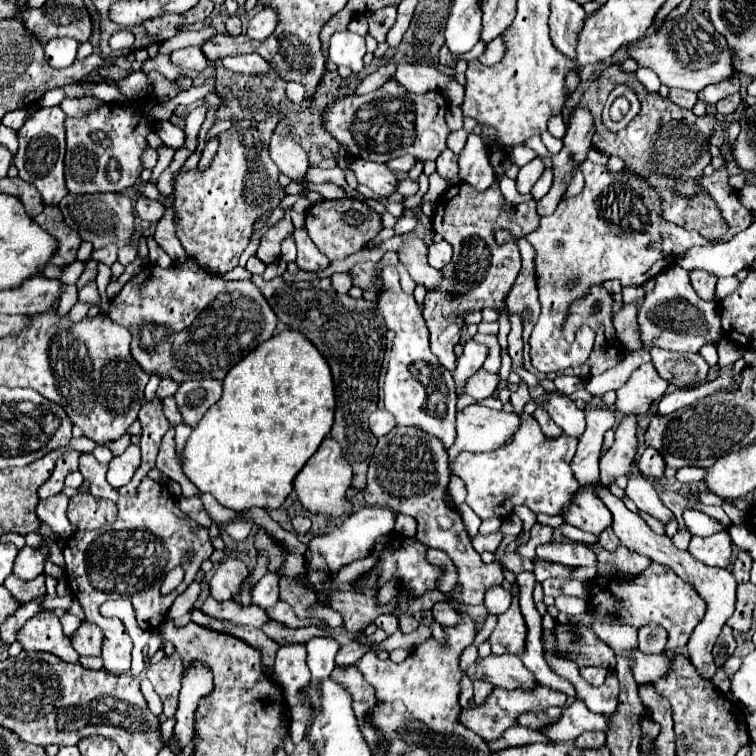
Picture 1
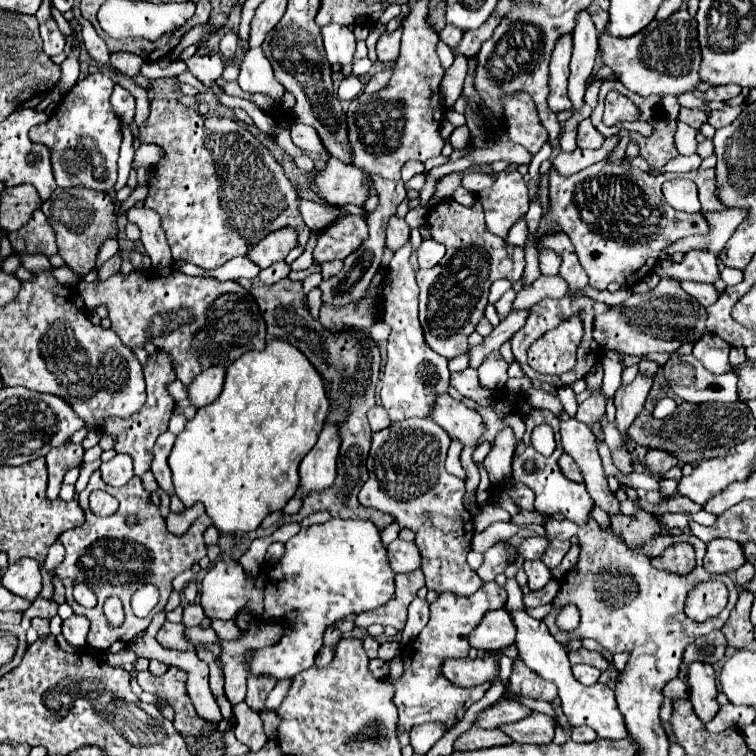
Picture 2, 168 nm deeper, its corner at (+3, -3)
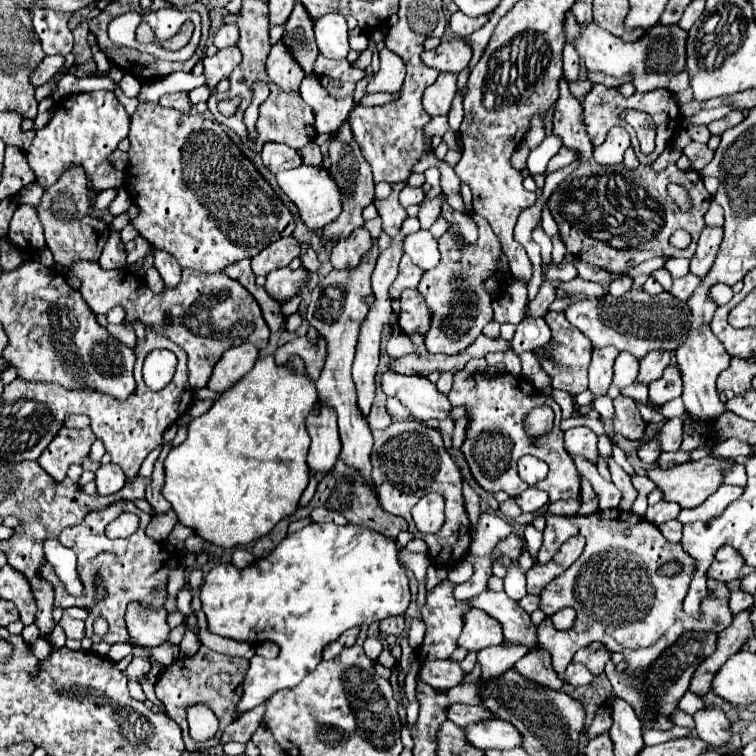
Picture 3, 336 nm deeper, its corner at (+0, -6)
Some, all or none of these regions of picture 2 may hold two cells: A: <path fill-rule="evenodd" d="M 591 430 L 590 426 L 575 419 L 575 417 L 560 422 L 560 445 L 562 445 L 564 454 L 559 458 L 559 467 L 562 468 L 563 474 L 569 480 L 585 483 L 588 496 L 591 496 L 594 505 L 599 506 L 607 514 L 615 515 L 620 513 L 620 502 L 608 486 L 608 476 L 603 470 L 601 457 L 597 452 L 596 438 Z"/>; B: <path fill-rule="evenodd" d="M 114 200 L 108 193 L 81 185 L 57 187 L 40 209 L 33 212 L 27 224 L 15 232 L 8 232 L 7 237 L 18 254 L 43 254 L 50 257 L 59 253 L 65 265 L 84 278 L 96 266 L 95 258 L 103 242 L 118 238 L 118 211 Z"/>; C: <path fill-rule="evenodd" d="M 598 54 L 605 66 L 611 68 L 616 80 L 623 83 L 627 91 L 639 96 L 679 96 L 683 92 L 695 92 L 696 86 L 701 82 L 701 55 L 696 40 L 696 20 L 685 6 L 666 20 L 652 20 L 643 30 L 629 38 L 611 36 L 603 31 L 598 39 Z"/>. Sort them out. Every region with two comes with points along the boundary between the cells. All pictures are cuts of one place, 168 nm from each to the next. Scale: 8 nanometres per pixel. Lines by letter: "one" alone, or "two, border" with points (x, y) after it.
A: two, border (564, 453), (567, 453), (578, 466), (584, 482)
B: two, border (40, 208), (54, 234), (58, 252)
C: one

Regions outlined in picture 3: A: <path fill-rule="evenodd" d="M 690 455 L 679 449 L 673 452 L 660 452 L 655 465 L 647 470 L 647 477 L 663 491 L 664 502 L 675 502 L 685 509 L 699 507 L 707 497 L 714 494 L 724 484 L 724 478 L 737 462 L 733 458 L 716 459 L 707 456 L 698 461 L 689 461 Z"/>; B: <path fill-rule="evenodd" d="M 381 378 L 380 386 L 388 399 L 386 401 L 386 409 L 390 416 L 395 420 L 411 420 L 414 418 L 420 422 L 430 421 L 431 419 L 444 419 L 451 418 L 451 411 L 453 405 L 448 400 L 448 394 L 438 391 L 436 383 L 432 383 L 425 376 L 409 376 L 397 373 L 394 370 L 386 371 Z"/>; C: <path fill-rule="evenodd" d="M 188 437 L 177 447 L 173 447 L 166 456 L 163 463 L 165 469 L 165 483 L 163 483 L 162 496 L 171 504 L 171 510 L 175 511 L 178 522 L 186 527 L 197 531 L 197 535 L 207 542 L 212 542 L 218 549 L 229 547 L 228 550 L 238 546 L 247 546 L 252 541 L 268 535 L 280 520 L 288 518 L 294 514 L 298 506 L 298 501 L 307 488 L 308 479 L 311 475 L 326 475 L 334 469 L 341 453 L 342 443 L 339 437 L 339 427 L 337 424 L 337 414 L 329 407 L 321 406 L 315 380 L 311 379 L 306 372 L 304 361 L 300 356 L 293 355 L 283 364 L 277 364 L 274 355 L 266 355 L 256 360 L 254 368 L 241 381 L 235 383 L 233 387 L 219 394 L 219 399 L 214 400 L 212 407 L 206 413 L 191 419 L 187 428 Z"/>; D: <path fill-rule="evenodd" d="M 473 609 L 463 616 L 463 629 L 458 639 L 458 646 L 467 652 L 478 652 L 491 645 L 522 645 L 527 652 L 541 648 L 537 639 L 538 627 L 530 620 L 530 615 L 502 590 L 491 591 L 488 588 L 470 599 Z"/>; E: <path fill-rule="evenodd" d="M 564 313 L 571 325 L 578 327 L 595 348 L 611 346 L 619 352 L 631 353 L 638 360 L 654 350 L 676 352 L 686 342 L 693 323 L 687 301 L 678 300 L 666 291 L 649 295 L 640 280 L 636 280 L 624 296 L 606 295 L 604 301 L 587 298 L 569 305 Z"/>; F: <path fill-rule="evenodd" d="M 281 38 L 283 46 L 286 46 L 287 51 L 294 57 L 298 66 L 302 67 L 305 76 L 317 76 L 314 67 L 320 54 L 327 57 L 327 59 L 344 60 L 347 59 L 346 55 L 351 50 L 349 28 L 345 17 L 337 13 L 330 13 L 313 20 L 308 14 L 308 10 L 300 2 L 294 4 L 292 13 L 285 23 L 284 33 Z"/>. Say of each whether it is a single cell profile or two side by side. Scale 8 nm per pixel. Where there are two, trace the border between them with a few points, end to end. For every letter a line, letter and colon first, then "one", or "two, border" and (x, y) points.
A: two, border (689, 461), (670, 467), (655, 465)
B: two, border (388, 396), (393, 395), (396, 397), (412, 417)
C: two, border (321, 406), (316, 413), (305, 418), (305, 428), (310, 437), (306, 453), (310, 473)
D: two, border (473, 608), (482, 609), (501, 624), (505, 642)
E: one
F: two, border (314, 20), (314, 41), (321, 53)

